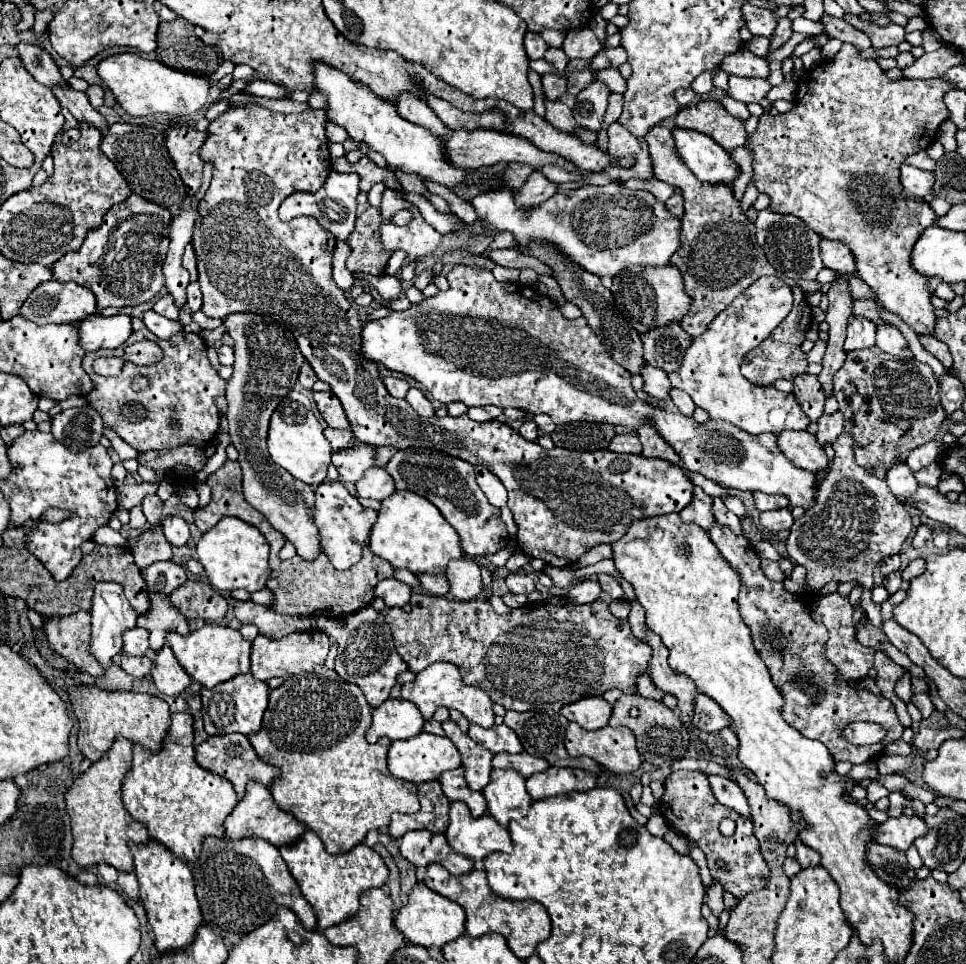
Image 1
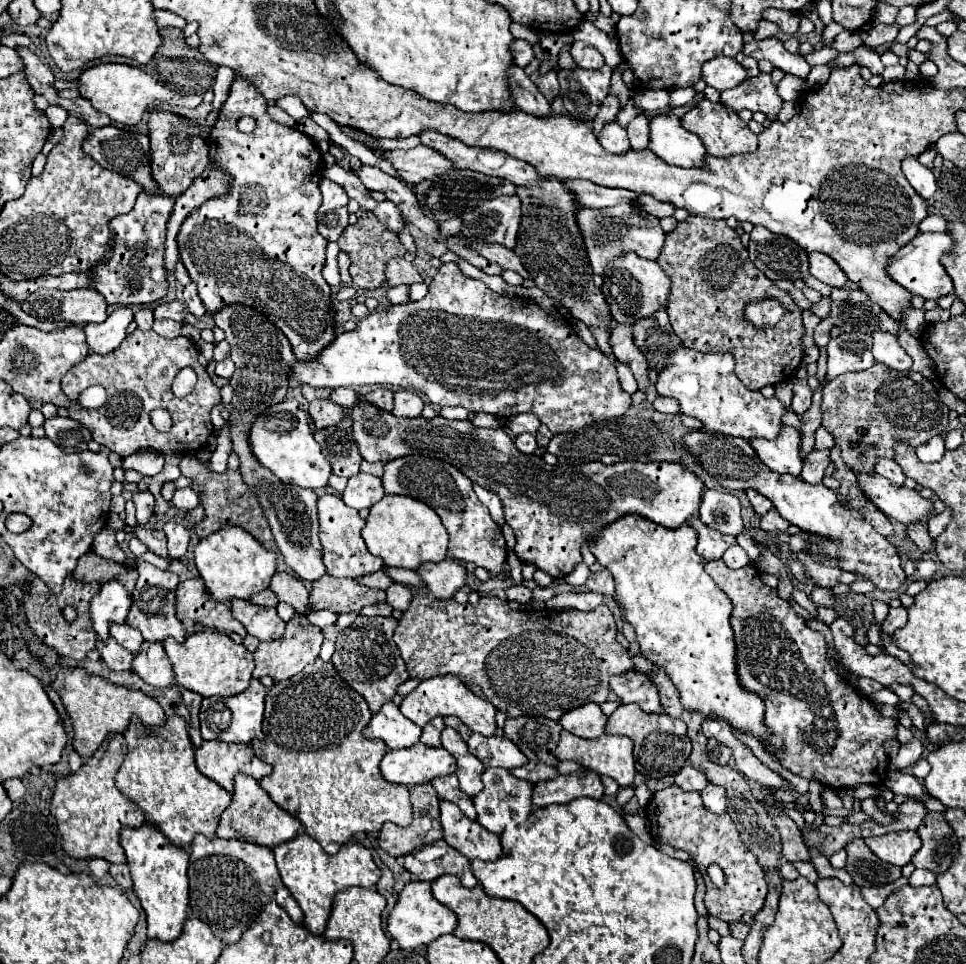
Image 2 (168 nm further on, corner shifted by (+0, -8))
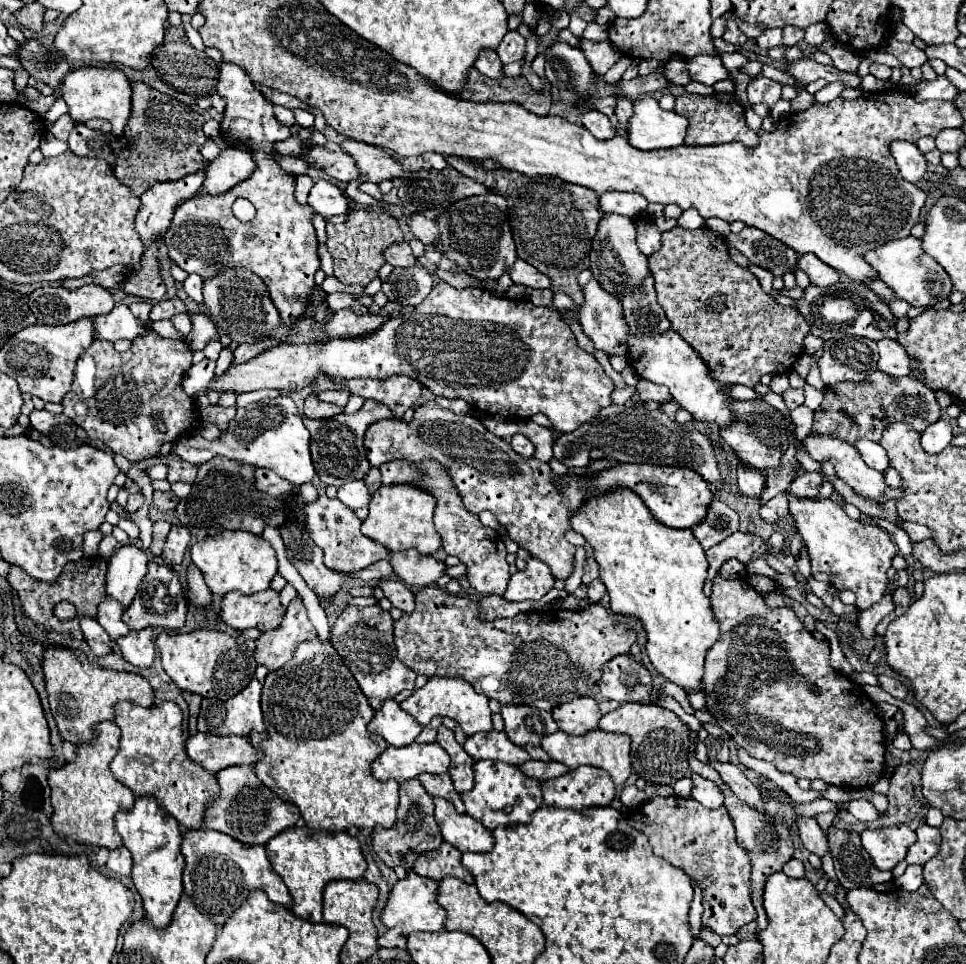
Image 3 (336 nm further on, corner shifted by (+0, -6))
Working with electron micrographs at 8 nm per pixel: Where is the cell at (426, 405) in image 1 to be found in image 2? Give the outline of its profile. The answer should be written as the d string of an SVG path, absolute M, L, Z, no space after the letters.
M396 390L394 392L394 410L392 414L399 418L419 417L424 408L424 402L418 394L410 390Z

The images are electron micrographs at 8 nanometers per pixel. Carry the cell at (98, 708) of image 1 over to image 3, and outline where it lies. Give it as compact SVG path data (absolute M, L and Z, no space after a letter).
M48 648L44 652L42 668L46 678L50 710L58 724L58 732L62 740L68 740L76 746L90 742L90 738L94 736L96 724L104 720L114 720L114 706L118 700L130 700L144 708L154 706L154 692L146 678L138 674L106 670L90 662L82 662L68 648Z

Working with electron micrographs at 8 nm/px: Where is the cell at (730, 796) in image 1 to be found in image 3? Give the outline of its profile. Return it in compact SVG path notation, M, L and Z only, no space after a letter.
M692 774L692 782L694 782L692 798L698 800L704 808L722 808L724 806L724 796L714 782L710 782L698 774Z

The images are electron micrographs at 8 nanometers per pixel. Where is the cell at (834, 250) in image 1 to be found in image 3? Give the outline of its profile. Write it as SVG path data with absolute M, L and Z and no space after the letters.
M804 254L798 260L798 268L804 270L814 286L830 286L834 282L840 280L840 272L834 270L832 266L824 264L820 258L816 258L814 254Z

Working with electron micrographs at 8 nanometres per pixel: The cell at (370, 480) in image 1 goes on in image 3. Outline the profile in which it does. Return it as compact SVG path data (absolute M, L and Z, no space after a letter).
M350 480L338 488L338 500L344 502L348 508L362 508L368 506L372 500L372 492L368 490L364 480Z

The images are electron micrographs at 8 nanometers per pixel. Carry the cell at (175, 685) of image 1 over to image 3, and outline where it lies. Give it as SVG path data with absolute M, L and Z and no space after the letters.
M144 628L138 632L132 630L128 636L116 640L116 646L120 648L122 656L136 668L152 668L156 658L152 628Z

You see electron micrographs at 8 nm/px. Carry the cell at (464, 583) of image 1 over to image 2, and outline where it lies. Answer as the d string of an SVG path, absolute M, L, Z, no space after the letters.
M444 558L442 562L424 562L418 566L418 574L430 594L436 598L452 598L454 592L466 582L466 570L454 558Z

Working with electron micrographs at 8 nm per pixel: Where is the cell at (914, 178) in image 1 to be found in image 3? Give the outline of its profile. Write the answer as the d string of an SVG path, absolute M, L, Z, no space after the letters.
M894 140L890 144L890 154L896 158L896 164L898 164L898 170L902 174L902 178L906 182L912 182L912 184L918 184L924 174L928 172L928 164L926 164L926 158L924 154L918 150L916 144L912 142L904 142L904 140Z

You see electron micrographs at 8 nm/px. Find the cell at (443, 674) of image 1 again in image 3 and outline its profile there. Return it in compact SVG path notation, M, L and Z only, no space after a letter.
M442 676L430 678L426 682L426 686L414 690L412 696L408 696L400 706L422 726L430 724L430 720L434 716L450 716L452 720L456 720L462 726L462 730L468 736L476 734L476 732L492 730L492 712L490 712L490 706L488 706L488 698L484 694L478 694L462 678L442 678Z

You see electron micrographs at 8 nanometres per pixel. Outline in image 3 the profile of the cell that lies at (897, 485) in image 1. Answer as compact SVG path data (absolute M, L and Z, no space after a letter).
M858 440L854 448L860 452L862 460L864 460L870 468L874 468L874 470L878 470L878 472L886 472L886 470L890 468L890 460L888 460L888 456L886 456L886 450L884 450L880 444L870 442L870 440Z

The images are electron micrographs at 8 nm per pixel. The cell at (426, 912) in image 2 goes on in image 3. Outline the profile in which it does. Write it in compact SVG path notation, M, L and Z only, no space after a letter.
M410 870L404 880L398 880L392 886L388 904L382 910L382 918L380 918L382 924L386 928L394 928L396 924L402 924L404 936L414 934L414 932L440 932L440 930L444 930L446 912L442 912L442 908L438 908L438 904L436 904L436 890L438 890L436 880L422 878Z

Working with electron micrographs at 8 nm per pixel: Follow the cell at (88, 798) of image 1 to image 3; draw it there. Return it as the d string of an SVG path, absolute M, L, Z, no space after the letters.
M102 722L96 726L96 736L78 746L76 760L50 772L48 782L52 788L52 828L62 838L72 838L78 844L102 846L106 850L118 850L122 838L114 828L116 812L126 812L134 806L136 796L130 788L120 784L110 774L110 762L118 752L120 728L114 722Z

